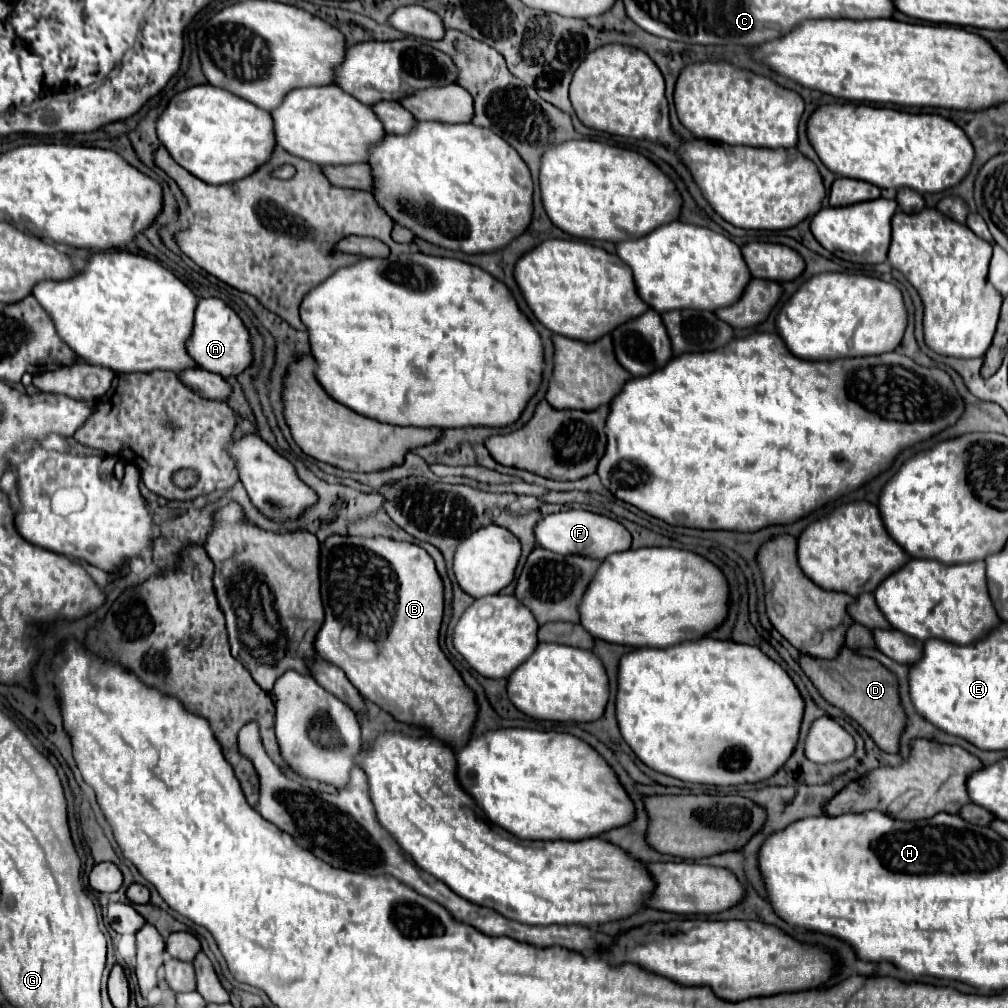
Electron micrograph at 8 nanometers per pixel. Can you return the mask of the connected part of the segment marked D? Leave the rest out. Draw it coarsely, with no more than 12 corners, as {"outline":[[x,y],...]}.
{"outline":[[842,646],[802,654],[804,674],[884,752],[904,730],[898,682]]}

